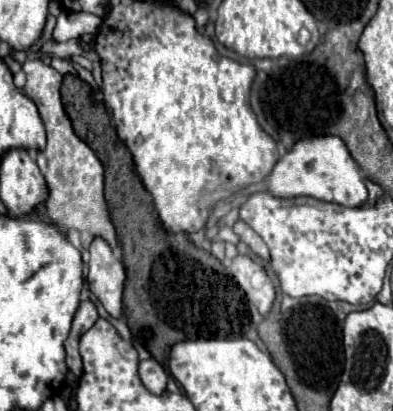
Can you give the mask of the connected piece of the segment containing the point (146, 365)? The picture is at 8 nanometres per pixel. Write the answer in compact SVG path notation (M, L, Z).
M155 358L139 362L139 378L151 394L163 394L167 386L167 374Z

